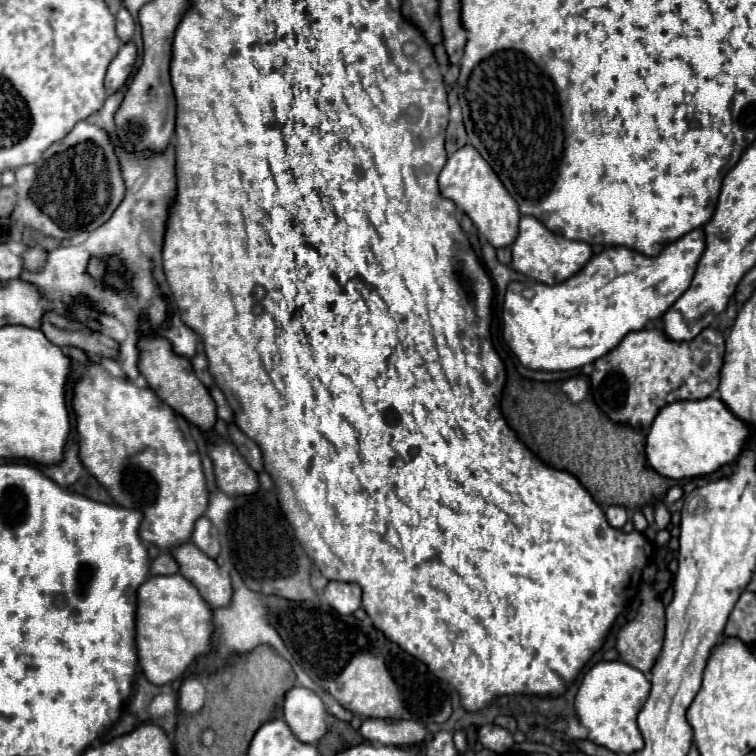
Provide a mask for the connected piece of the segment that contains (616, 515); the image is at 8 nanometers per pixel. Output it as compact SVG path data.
M607 506L605 514L613 528L623 528L627 522L627 510L623 506Z

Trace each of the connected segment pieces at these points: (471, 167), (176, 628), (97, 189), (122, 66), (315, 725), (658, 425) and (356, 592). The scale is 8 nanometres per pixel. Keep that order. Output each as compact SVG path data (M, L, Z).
M465 144L459 148L455 154L449 156L445 168L439 174L439 186L441 194L449 200L453 200L473 222L475 222L476 232L480 244L481 253L483 242L493 244L495 248L511 246L519 234L519 206L513 202L511 194L505 190L503 182L497 178L495 170L473 150L473 146Z
M181 574L149 576L137 592L137 656L145 678L157 686L179 678L187 666L211 650L211 610L197 588Z
M85 120L77 122L63 140L55 142L39 162L21 166L15 176L17 182L13 188L19 202L11 218L59 240L99 228L113 216L125 196L119 158L109 134Z
M133 42L123 44L123 48L115 56L115 60L109 64L109 70L107 70L107 76L105 76L105 90L107 90L107 94L115 94L119 88L123 88L123 84L131 76L135 60L137 60L135 44Z
M295 686L285 696L285 722L305 744L315 744L327 734L323 700L309 688Z
M717 396L695 402L671 402L657 412L657 418L649 426L645 438L645 458L655 472L673 480L707 476L723 464L735 462L747 446L749 436L749 426L733 416Z
M329 582L323 596L339 614L353 614L361 606L361 588L357 584Z

